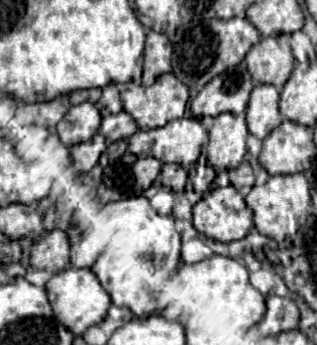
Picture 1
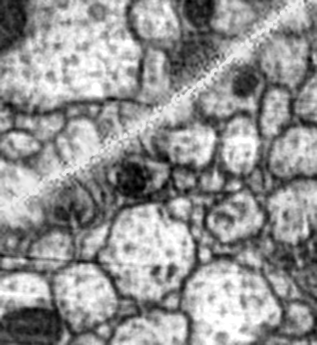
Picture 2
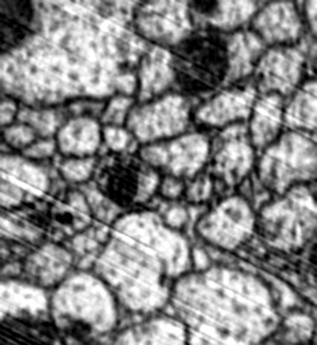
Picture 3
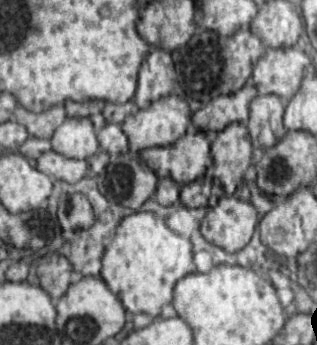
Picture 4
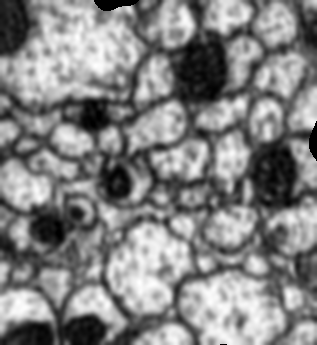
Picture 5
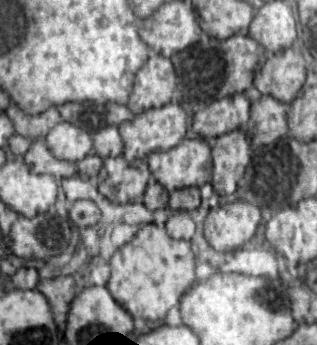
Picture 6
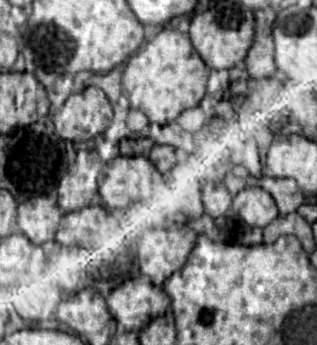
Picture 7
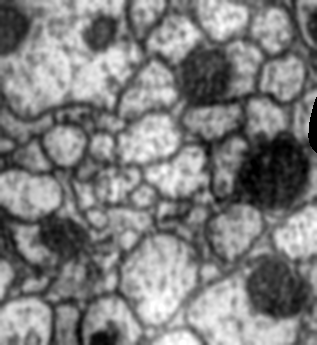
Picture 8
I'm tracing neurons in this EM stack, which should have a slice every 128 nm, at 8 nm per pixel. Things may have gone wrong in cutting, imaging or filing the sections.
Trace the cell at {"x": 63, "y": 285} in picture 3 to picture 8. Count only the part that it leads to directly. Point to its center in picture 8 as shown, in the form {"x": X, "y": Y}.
{"x": 110, "y": 328}

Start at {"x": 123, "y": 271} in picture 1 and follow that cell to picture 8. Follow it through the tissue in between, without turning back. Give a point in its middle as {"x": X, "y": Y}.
{"x": 159, "y": 277}

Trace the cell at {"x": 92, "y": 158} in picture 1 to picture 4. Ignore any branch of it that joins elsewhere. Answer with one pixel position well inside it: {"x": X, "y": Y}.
{"x": 52, "y": 164}

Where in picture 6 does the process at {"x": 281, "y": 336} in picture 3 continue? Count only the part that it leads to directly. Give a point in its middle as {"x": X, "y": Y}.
{"x": 304, "y": 344}

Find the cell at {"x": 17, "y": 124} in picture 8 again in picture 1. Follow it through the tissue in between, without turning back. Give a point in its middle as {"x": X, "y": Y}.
{"x": 48, "y": 115}

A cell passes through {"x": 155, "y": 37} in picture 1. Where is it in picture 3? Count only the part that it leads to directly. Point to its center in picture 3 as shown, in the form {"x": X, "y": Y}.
{"x": 157, "y": 74}

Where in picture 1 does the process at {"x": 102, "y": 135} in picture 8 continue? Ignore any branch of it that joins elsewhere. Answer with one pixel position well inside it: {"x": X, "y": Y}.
{"x": 117, "y": 127}

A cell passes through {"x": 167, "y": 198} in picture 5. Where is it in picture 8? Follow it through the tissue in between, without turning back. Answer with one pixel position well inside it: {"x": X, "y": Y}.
{"x": 145, "y": 197}

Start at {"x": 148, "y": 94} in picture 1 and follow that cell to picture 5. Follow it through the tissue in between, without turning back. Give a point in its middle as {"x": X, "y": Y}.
{"x": 166, "y": 123}

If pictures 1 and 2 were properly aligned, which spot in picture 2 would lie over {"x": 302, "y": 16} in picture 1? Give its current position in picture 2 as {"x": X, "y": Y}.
{"x": 314, "y": 15}

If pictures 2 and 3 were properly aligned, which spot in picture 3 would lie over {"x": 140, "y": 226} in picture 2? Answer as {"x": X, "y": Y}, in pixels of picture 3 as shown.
{"x": 133, "y": 231}

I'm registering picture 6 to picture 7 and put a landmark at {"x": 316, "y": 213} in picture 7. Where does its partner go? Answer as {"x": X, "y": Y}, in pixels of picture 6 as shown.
{"x": 5, "y": 144}

